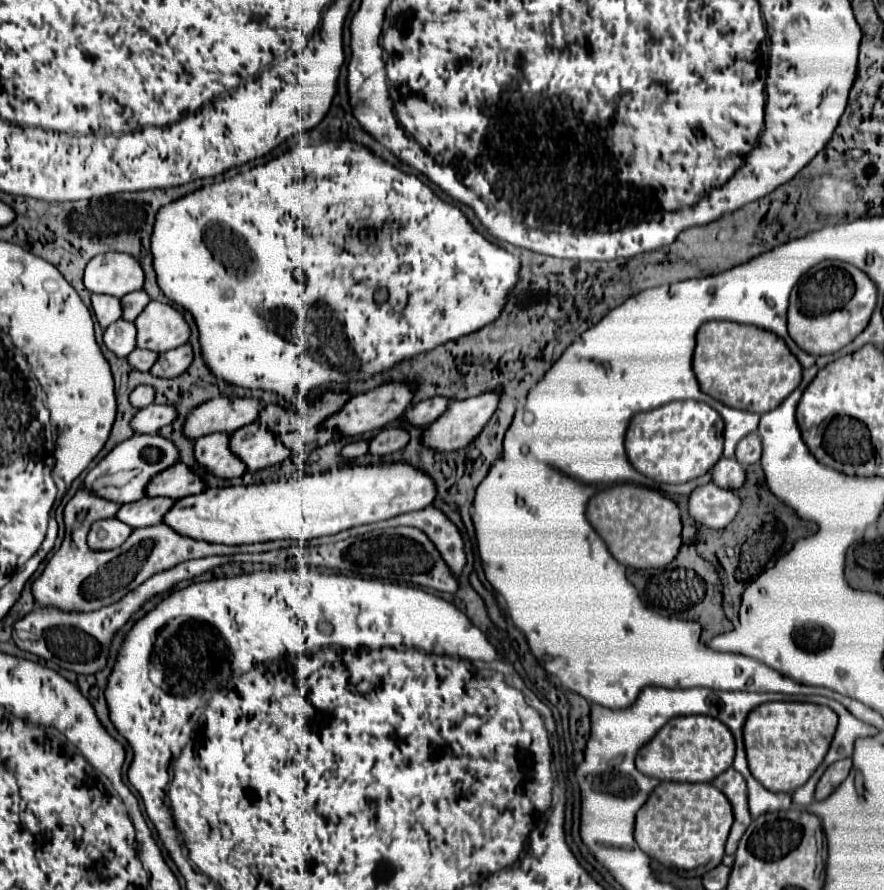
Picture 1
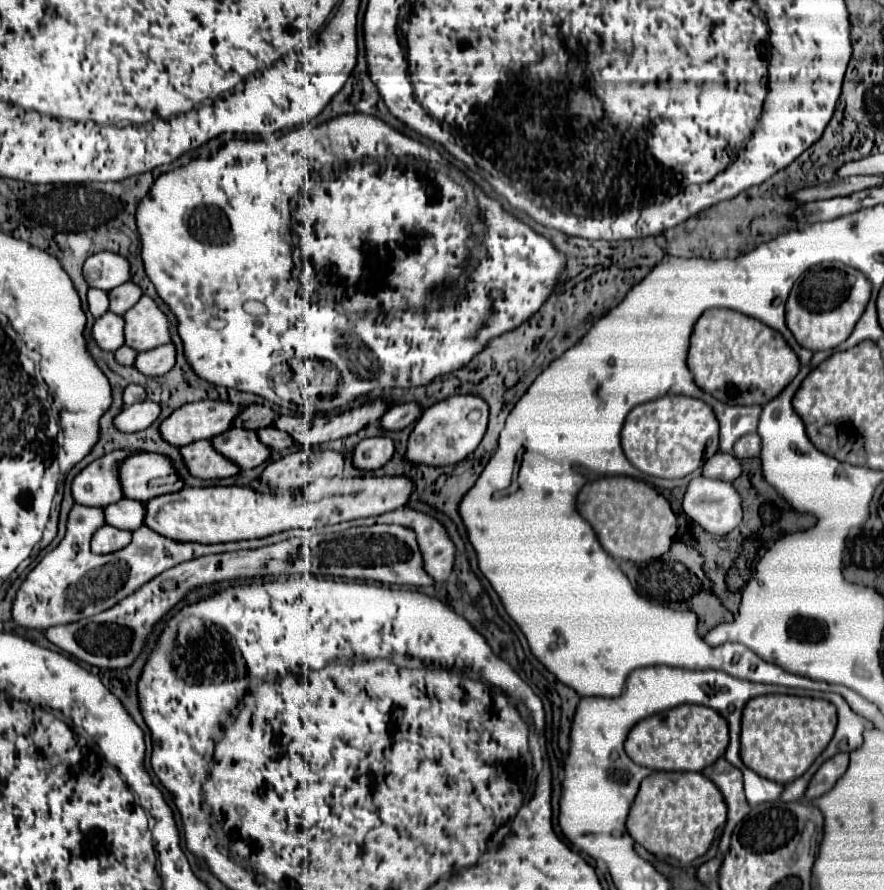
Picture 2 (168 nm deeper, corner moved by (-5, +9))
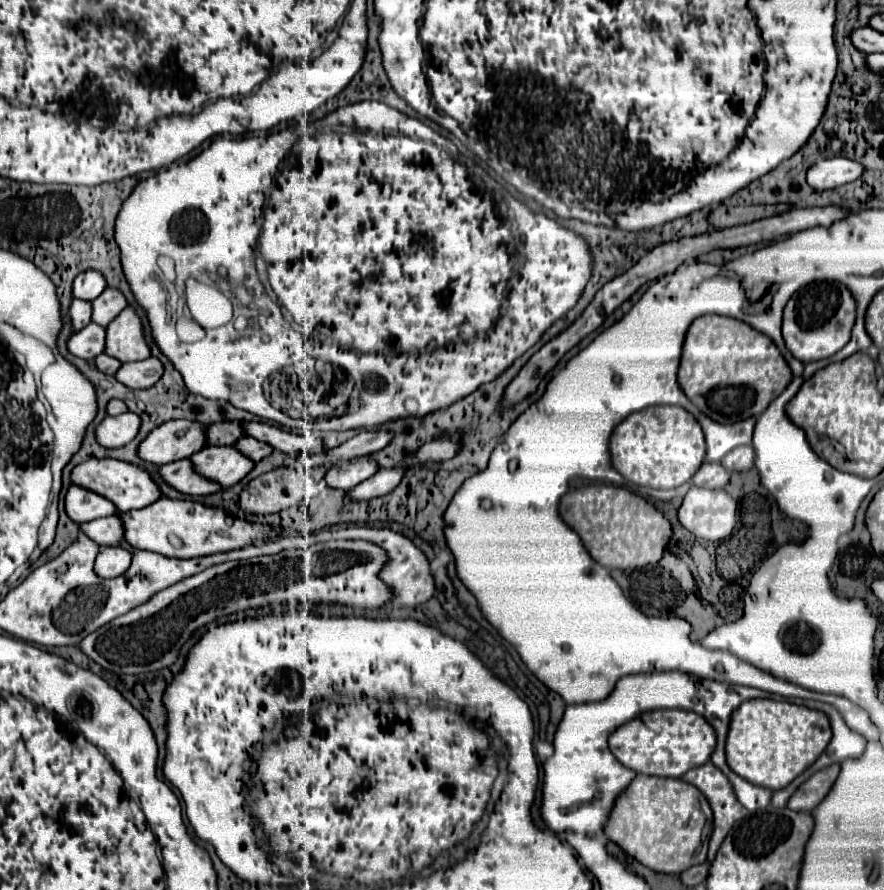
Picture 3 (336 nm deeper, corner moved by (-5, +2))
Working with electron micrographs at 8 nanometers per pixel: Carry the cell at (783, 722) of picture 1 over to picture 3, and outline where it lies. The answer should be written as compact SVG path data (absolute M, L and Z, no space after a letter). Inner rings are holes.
M768 698L746 700L730 716L726 736L726 764L752 784L764 786L768 790L780 790L800 776L824 752L830 736L830 722L818 710Z

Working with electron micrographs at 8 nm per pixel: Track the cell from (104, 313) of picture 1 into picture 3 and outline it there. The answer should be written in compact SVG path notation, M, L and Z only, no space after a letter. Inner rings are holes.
M72 300L68 316L70 316L72 332L82 330L86 324L90 324L90 302L86 302L86 300Z

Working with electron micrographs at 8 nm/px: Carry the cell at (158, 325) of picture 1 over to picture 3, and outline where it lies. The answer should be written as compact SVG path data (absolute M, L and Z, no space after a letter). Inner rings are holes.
M128 306L106 326L106 348L104 354L114 356L120 362L146 360L150 348L144 342L142 322L136 312Z

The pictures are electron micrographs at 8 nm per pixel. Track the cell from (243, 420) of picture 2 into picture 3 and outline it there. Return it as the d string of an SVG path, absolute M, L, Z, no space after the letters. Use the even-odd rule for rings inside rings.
M218 422L206 426L206 446L232 446L244 436L240 422Z

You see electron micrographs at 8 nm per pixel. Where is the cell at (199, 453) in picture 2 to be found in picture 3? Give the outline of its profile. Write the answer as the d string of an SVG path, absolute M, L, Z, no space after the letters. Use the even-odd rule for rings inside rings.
M188 458L186 460L178 460L178 462L170 462L160 466L160 476L166 484L170 484L172 488L176 488L182 494L190 494L190 496L208 496L218 492L218 484L198 476L194 472L194 468L190 468Z

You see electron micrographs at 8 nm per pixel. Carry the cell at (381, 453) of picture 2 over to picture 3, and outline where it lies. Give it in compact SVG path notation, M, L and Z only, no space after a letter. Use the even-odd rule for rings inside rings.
M362 458L362 460L352 460L350 464L338 464L338 466L332 466L324 480L330 488L336 488L336 490L350 490L354 486L358 486L360 482L368 480L370 476L374 476L374 472L378 472L378 464L374 464L372 460L368 458Z

